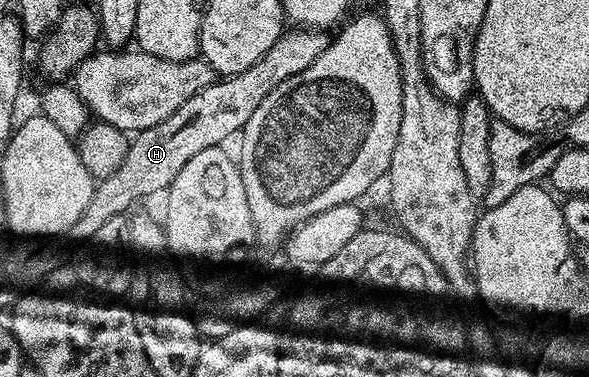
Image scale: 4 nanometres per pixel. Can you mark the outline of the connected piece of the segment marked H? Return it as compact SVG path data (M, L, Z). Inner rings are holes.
M288 30L284 35L250 66L250 70L242 70L242 74L225 76L216 83L206 86L206 90L198 90L190 102L182 102L170 118L166 118L159 126L150 126L146 130L135 133L131 137L129 152L118 170L110 172L95 181L90 203L78 222L74 222L70 235L76 240L91 241L92 236L102 226L102 222L110 222L110 218L123 216L129 210L128 192L160 192L163 193L178 178L178 170L186 166L186 162L198 150L206 150L223 145L223 140L235 137L250 122L250 114L258 110L262 98L274 90L274 86L282 86L286 78L294 74L302 74L306 66L328 49L329 33L324 30Z

